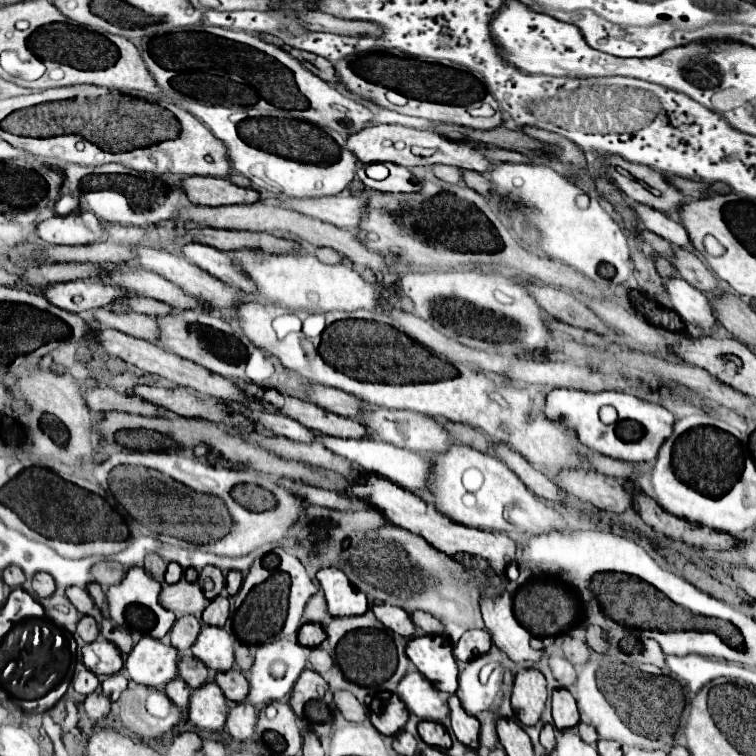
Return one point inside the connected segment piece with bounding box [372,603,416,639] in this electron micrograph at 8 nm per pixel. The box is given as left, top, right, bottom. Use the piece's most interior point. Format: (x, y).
(397, 619)

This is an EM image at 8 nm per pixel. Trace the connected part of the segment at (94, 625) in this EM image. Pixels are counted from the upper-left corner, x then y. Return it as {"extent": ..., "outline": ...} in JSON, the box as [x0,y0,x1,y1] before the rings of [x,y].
{"extent":[78,615,100,643],"outline":[[[86,615],[86,617],[78,623],[78,633],[80,633],[80,637],[82,637],[86,643],[90,643],[90,641],[94,641],[94,639],[100,635],[100,625],[98,625],[98,621],[96,621],[94,617]]]}

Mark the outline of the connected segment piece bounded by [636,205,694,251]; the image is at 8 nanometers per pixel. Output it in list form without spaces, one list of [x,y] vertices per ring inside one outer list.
[[[636,205],[636,215],[638,215],[640,223],[642,223],[648,231],[652,231],[652,233],[664,237],[666,241],[674,243],[676,247],[694,251],[694,247],[692,247],[692,243],[690,243],[690,239],[688,239],[686,229],[684,229],[682,223],[678,223],[676,219],[672,219],[672,217],[668,217],[668,215],[664,215],[664,213],[658,213],[658,211],[654,211],[654,209],[646,207],[646,205]]]

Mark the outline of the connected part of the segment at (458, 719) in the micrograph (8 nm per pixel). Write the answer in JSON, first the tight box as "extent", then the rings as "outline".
{"extent":[448,695,480,749],"outline":[[[452,695],[448,699],[450,703],[450,721],[452,721],[452,731],[454,731],[454,737],[470,747],[470,749],[478,749],[478,733],[480,733],[480,723],[478,719],[466,715],[466,711],[462,709],[460,701],[456,695]]]}

